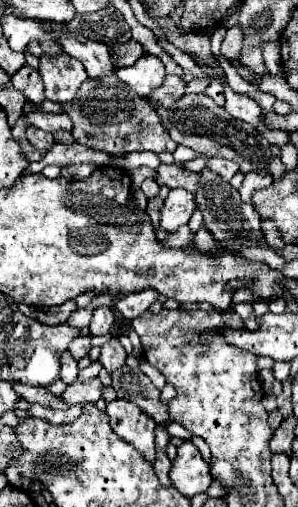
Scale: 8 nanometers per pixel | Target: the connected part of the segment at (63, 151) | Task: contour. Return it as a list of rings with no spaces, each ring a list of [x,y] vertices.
[[[74,142],[72,145],[56,143],[52,149],[48,150],[43,160],[32,162],[26,172],[42,172],[42,168],[47,165],[59,165],[64,167],[71,164],[90,163],[94,166],[106,166],[110,162],[110,156],[102,150],[84,146]]]

